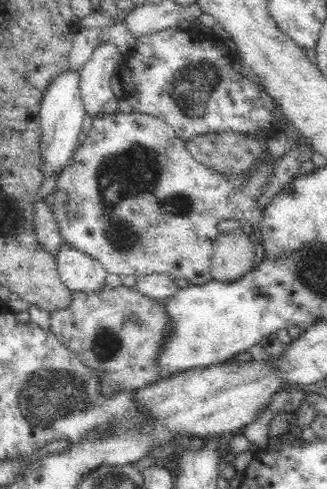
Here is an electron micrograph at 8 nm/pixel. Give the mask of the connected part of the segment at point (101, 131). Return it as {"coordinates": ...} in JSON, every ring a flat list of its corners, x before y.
{"coordinates":[[132,111,130,114,114,113,108,114,102,112,100,115,93,117,92,127,88,129,88,134,80,142,72,161,62,169,57,176,56,187,54,191,45,198,45,205,49,207,52,212,53,218,56,220,57,229,60,235,64,238,65,243,76,251,82,251,86,255,93,257,96,261,100,262,106,268,108,273,113,273,118,276,133,275,136,279,140,276,150,275,154,273,163,273,172,279,187,279,192,285,206,285,212,281,211,276,211,255,213,253,213,243,219,235,217,226,222,220,240,220,249,222,250,225,258,225,262,209,257,208,255,203,255,195,257,191,262,189,262,185,266,183,268,177,269,165,274,161,272,156,268,159,260,161,258,167,254,167,253,173,242,180,230,180,224,178,222,174,214,174,214,171,200,165,190,154,183,140,176,135,176,132,169,126,160,122,160,119,153,116]]}

